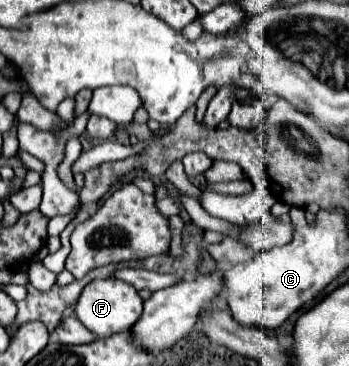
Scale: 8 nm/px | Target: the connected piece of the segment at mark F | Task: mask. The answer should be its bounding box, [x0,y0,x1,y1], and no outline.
[77,277,143,337]

